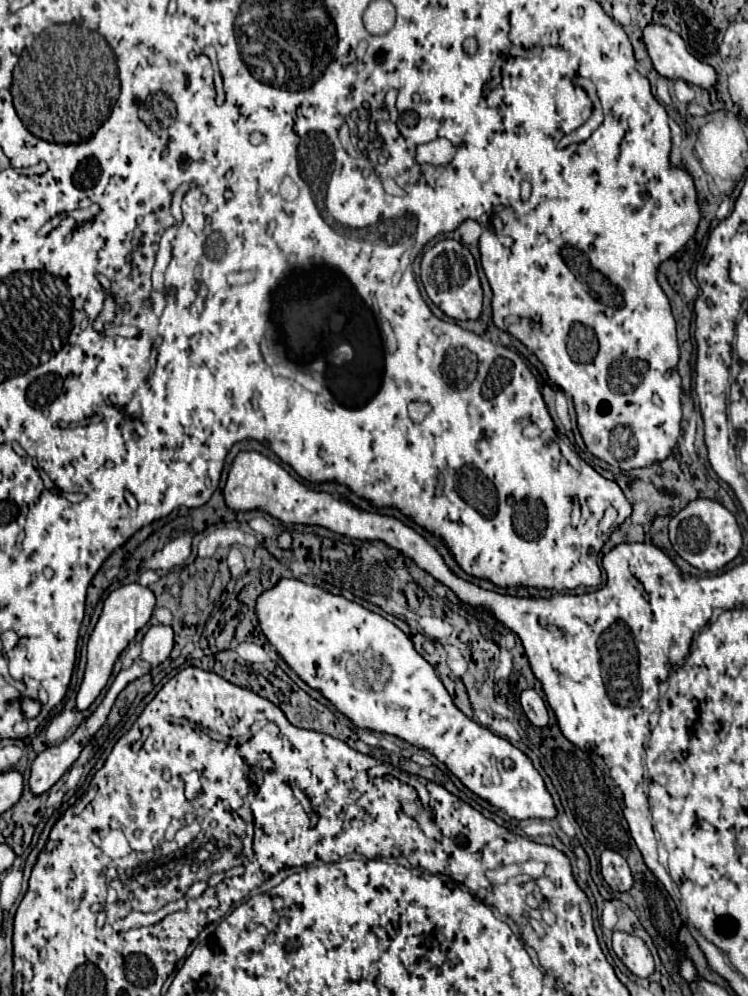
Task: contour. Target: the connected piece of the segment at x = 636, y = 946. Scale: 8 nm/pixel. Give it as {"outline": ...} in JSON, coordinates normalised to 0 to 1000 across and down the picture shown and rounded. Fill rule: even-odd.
{"outline":[[[820,936],[820,954],[849,980],[865,982],[873,978],[873,960],[857,942],[838,936]]]}

